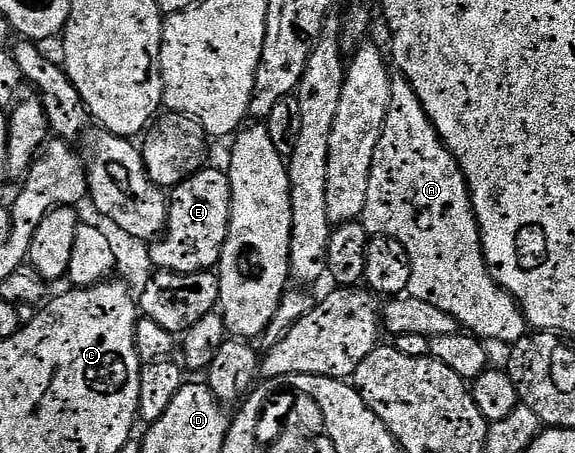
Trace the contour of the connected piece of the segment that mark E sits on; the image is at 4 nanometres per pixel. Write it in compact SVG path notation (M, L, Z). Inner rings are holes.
M202 168L185 177L171 193L168 221L159 239L152 242L150 258L154 270L166 273L199 273L221 264L223 243L229 230L231 187L229 174L217 169Z

